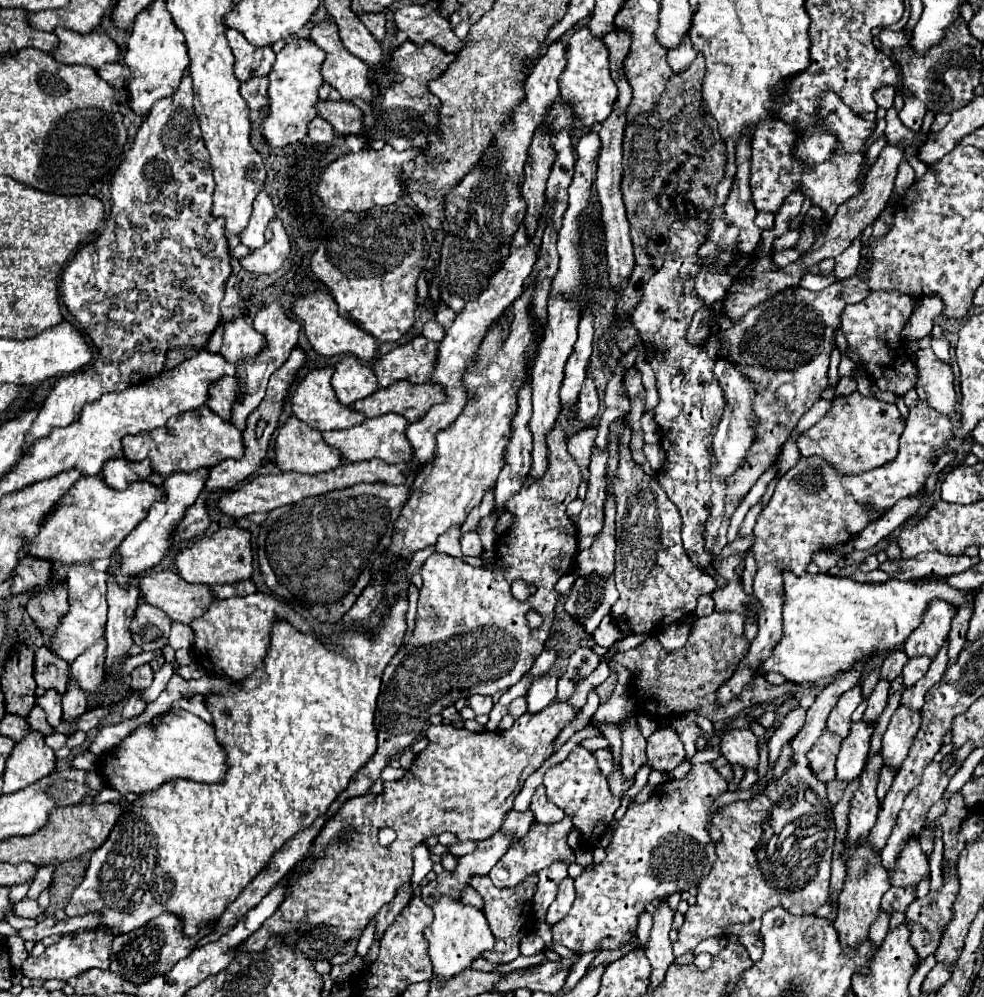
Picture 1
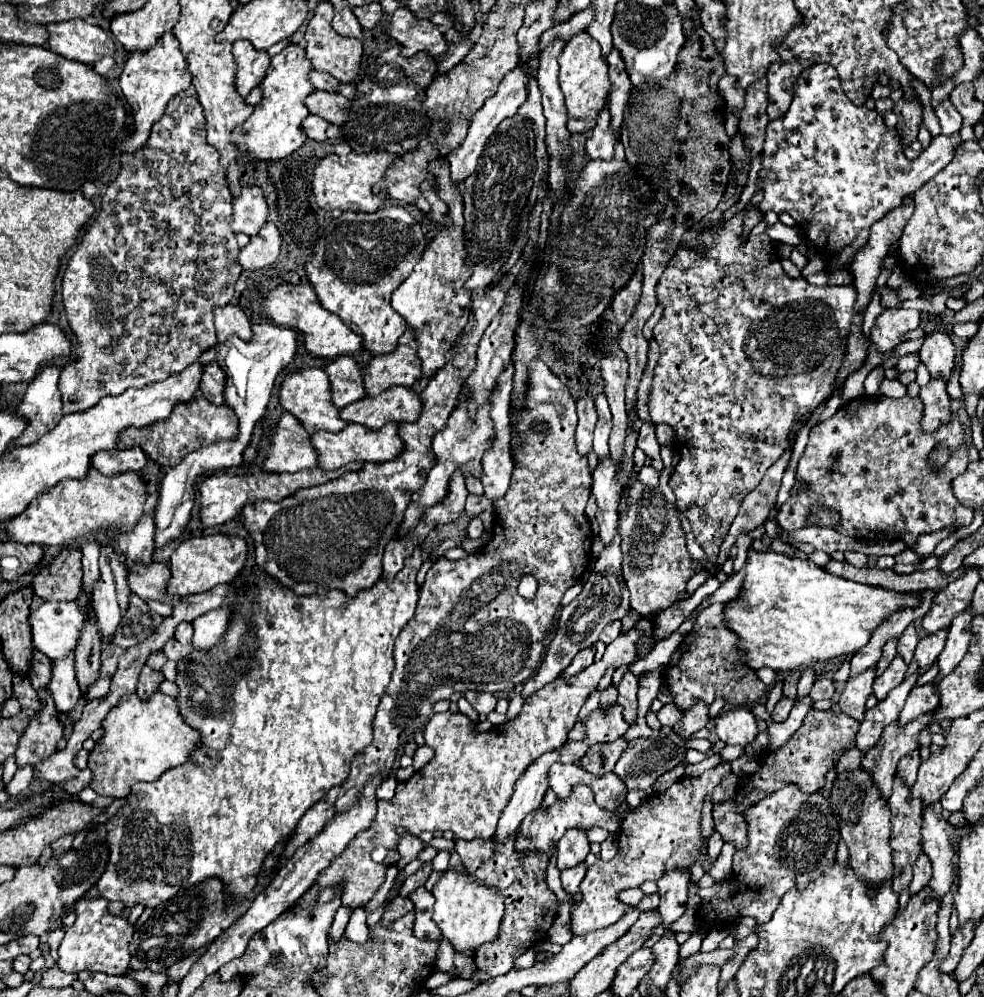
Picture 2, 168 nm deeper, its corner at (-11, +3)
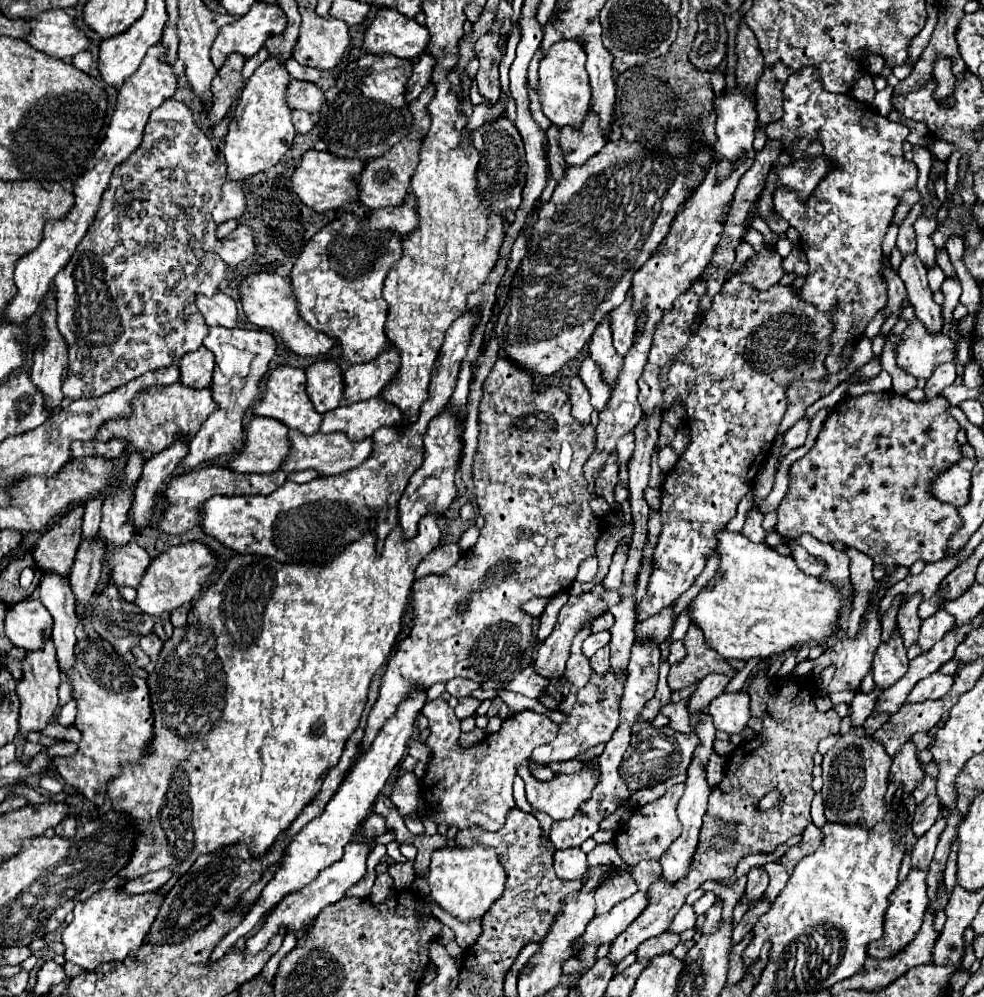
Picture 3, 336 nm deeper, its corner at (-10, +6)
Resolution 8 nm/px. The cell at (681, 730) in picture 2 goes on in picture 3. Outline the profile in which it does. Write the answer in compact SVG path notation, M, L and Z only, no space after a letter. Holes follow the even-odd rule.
M708 674L704 680L700 680L698 690L690 696L690 704L688 704L688 712L690 714L700 714L700 710L704 706L708 706L712 702L712 698L716 698L718 694L724 692L724 688L728 686L732 678L724 676L724 674Z

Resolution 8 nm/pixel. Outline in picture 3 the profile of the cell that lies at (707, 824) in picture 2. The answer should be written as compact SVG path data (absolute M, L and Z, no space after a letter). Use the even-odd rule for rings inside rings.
M682 700L678 703L670 703L660 707L660 713L670 719L669 726L685 734L694 731L694 728L690 725L687 703L687 700Z

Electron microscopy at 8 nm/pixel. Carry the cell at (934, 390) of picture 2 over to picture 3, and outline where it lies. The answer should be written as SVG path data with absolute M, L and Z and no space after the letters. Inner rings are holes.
M952 362L940 364L940 366L932 372L932 376L926 380L924 392L926 392L928 398L934 398L934 396L940 394L946 386L950 386L954 380L956 380L956 366L954 366Z

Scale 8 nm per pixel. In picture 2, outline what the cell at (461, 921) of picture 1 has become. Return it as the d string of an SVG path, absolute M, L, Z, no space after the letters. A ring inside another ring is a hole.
M445 871L445 875L433 887L435 895L435 913L433 921L441 929L443 939L447 939L455 953L475 951L477 947L497 939L501 917L503 917L503 897L487 887L485 883L477 881L473 875L461 875L457 871Z

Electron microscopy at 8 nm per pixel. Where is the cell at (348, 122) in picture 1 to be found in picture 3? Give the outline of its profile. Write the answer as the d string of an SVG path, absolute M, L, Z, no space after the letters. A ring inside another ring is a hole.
M292 80L288 84L286 100L288 100L288 106L292 110L300 108L306 112L318 112L320 106L324 104L324 92L320 88L316 88L312 82Z

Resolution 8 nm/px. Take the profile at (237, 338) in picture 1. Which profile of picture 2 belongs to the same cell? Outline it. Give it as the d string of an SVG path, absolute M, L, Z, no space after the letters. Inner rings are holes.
M237 305L215 307L215 329L217 329L219 343L225 343L225 339L229 339L233 335L237 335L241 339L251 339L253 337L251 321L243 313L243 309L237 307Z

